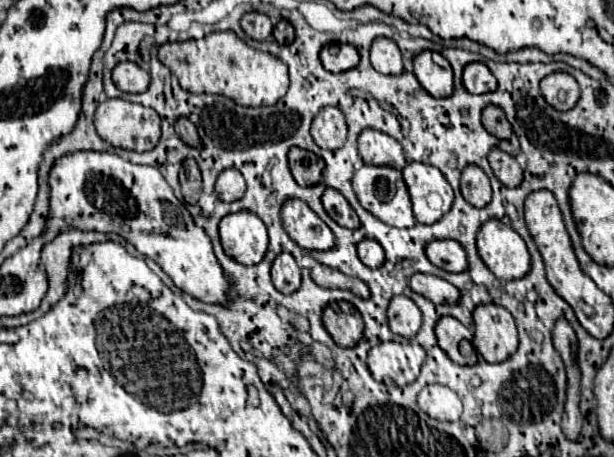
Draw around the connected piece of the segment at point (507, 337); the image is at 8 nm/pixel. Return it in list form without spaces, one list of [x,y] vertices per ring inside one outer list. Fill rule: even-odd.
[[[495,303],[477,305],[473,311],[473,347],[487,363],[501,363],[517,351],[513,315]]]

